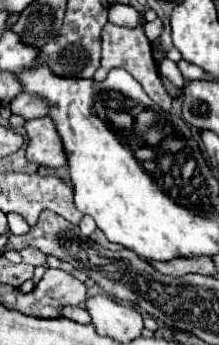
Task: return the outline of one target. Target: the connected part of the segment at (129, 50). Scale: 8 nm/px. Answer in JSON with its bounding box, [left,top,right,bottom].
[94,23,172,111]

